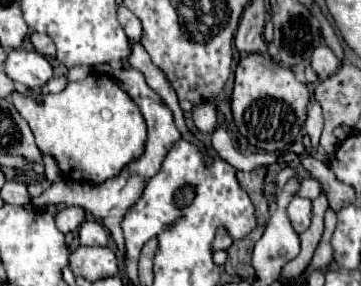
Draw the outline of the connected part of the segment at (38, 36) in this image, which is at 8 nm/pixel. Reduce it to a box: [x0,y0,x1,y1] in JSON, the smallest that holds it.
[30,31,56,59]

